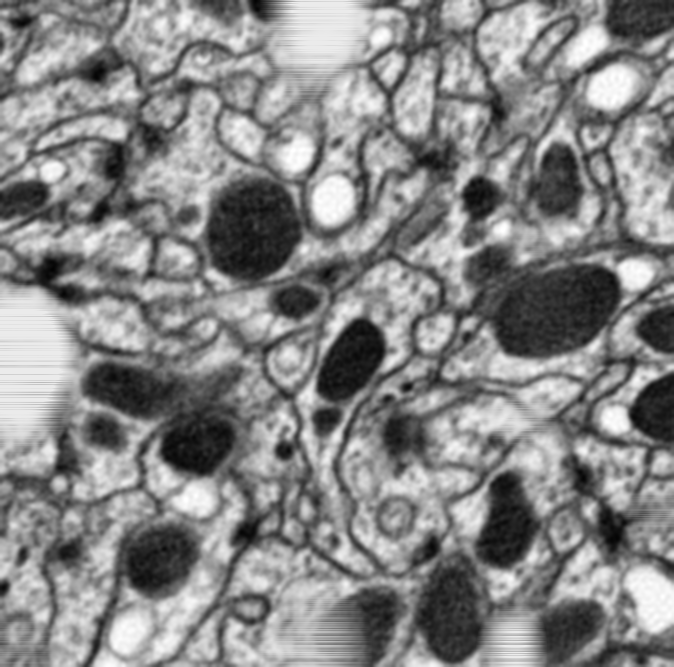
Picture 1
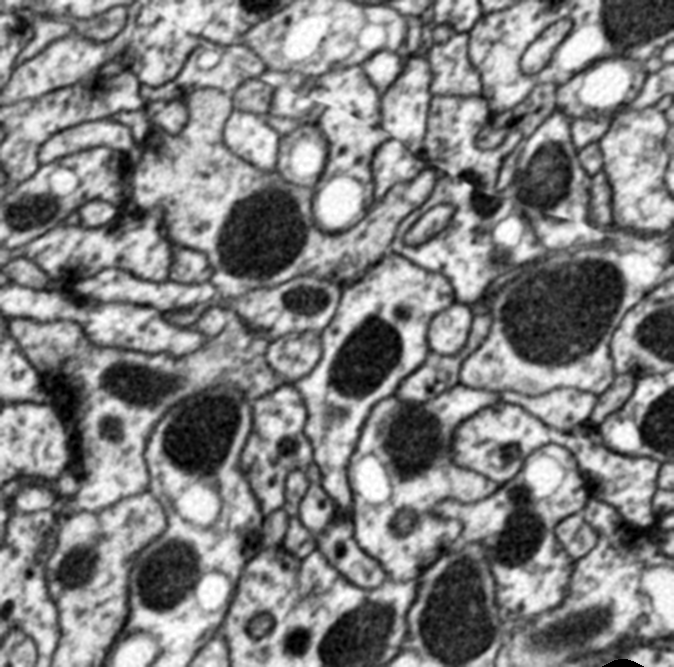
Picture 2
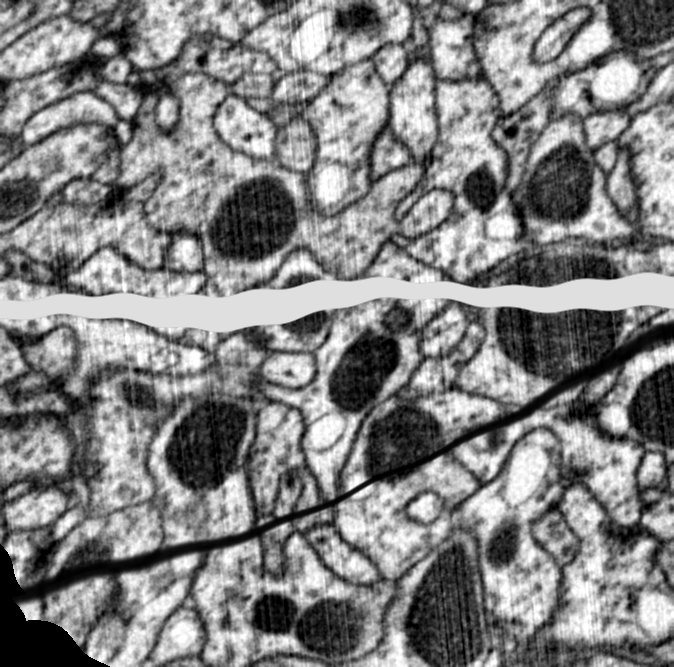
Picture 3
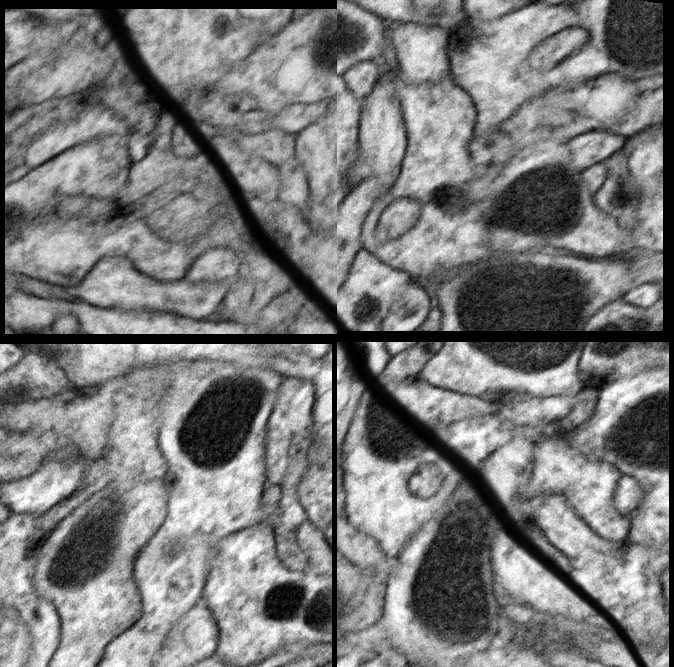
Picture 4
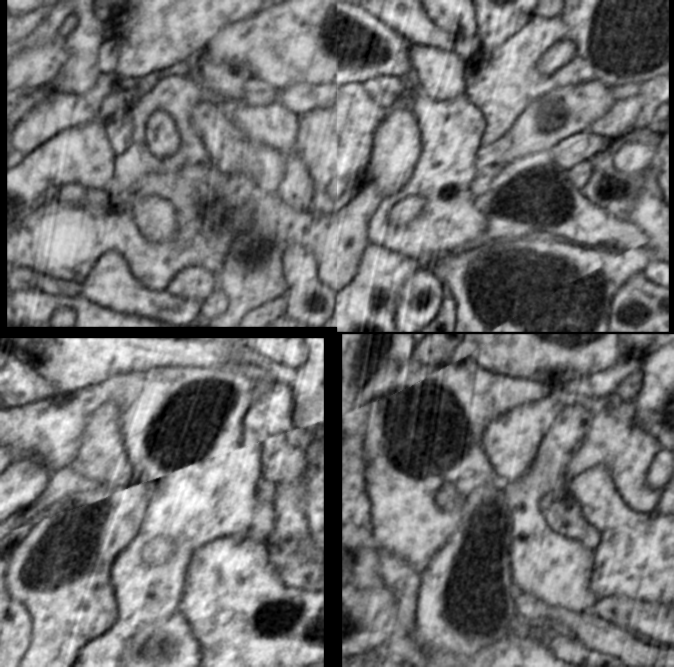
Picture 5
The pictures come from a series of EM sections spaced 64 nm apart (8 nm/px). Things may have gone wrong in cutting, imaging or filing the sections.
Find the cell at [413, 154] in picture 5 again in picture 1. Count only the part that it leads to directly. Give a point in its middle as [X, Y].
[415, 102]

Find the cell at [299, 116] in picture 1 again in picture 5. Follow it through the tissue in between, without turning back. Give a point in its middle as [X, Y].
[298, 190]

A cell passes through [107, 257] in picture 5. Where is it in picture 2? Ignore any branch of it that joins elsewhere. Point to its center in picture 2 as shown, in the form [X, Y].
[112, 286]

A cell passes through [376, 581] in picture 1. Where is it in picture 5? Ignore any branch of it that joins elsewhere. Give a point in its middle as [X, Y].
[254, 629]

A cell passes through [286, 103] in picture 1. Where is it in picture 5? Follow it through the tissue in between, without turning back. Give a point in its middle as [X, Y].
[307, 98]

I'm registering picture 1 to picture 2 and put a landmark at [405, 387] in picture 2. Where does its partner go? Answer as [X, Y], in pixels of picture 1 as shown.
[386, 386]

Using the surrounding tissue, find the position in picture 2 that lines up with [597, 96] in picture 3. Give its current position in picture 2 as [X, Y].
[583, 102]

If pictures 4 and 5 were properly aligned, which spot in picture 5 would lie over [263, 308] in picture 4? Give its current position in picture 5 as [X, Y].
[238, 318]

